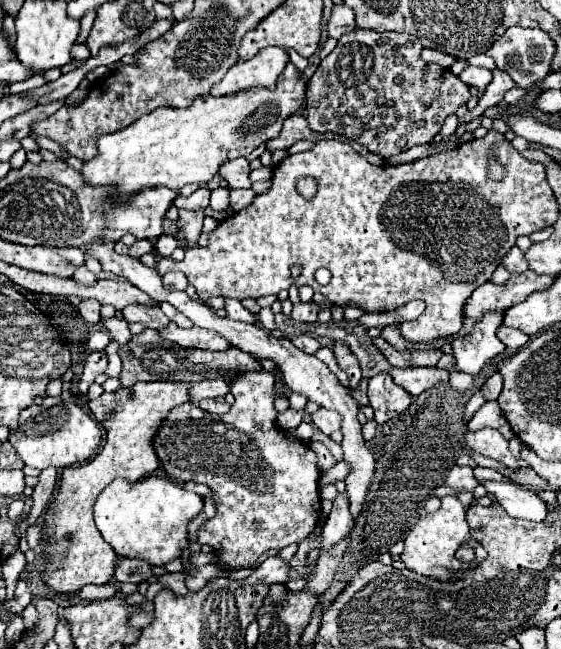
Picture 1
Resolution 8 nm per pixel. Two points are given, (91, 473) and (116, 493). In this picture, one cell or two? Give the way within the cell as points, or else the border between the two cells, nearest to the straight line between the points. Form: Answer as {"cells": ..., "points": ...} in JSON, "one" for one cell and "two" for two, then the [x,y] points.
{"cells":"two","points":[[94,511],[93,508],[101,492],[108,488],[109,484],[112,484],[115,480],[125,479],[130,483],[141,480]]}

